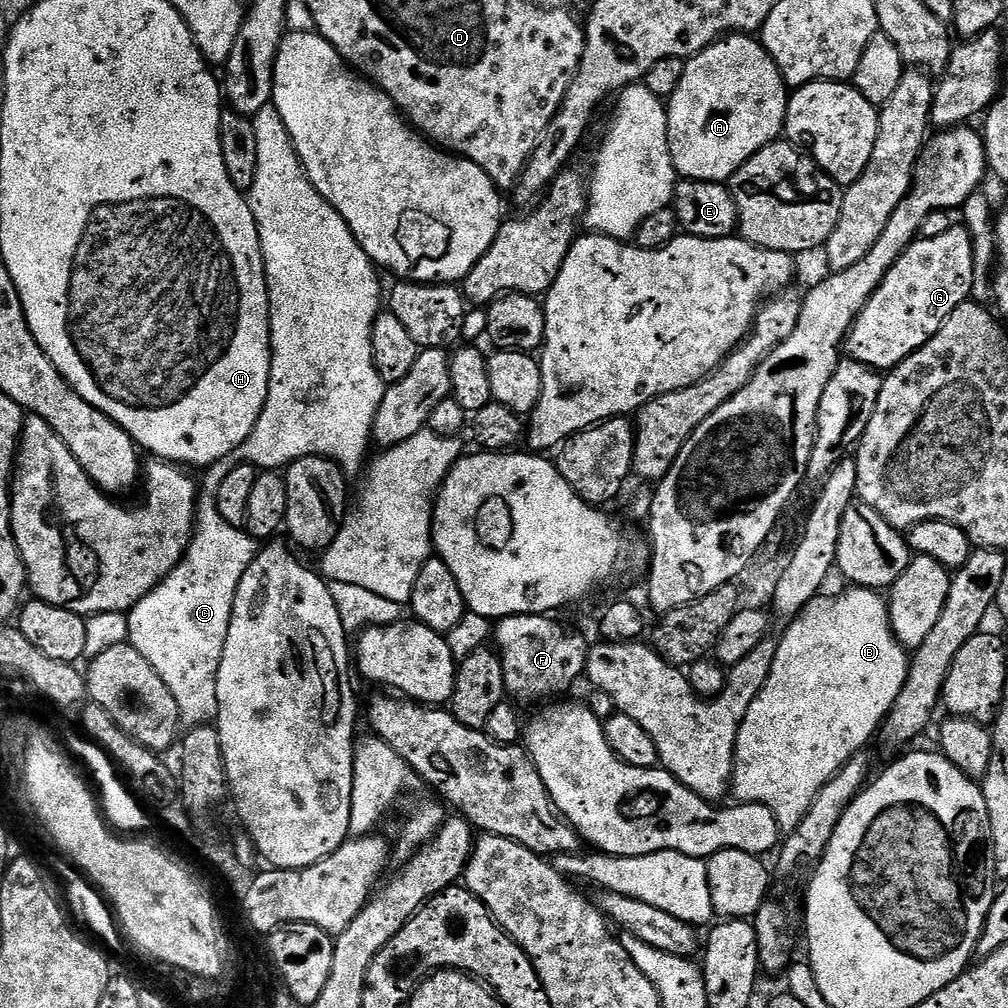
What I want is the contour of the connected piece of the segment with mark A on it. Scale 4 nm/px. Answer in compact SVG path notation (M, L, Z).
M736 36L727 39L723 46L719 49L720 57L717 58L713 64L708 64L705 68L700 68L692 76L692 81L681 90L676 96L676 101L673 104L667 105L666 111L668 113L668 137L672 145L672 161L676 167L677 177L683 178L688 182L699 182L702 184L724 184L728 179L743 166L747 160L752 160L759 154L763 148L771 149L776 139L779 138L783 132L786 132L786 125L790 120L790 112L788 116L788 95L790 89L784 83L784 76L778 70L778 66L772 60L772 55L764 48L763 43L759 39L748 36Z

